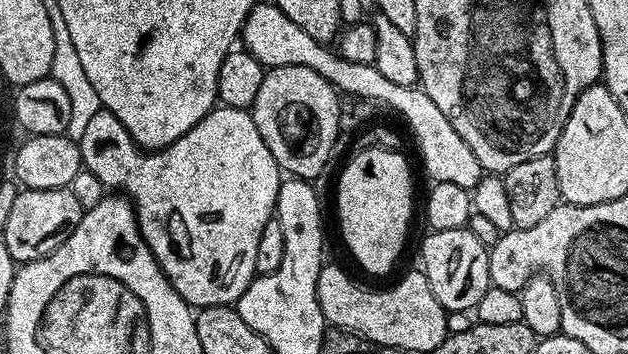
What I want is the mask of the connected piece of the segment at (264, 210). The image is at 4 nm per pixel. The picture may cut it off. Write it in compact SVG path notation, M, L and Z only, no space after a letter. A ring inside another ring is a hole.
M216 106L211 109L208 116L201 118L201 122L197 126L193 126L191 132L186 132L184 136L177 138L177 142L173 142L168 148L144 151L136 144L135 139L127 134L125 126L120 124L113 113L105 107L100 107L99 112L93 114L92 120L85 126L85 134L81 134L81 138L77 143L81 150L84 169L94 179L100 180L104 189L122 189L129 197L131 203L135 205L135 217L139 223L139 229L153 254L153 258L157 258L157 262L161 266L165 278L173 286L173 290L177 290L177 294L181 294L181 298L187 304L190 304L192 309L212 308L222 304L231 306L238 302L241 294L245 294L245 290L251 285L251 281L257 275L255 271L257 241L261 238L261 230L265 230L265 222L273 219L273 206L277 202L277 194L281 183L281 169L278 164L272 161L269 150L263 147L263 139L261 134L255 132L255 123L250 114L241 108Z

